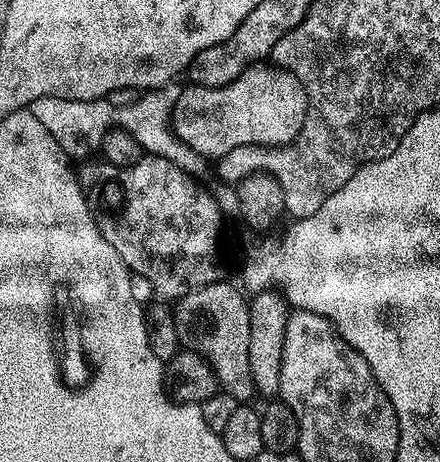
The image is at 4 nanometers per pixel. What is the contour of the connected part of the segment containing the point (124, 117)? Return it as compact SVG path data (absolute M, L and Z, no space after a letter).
M173 81L164 87L145 90L138 101L126 107L115 107L107 99L91 99L90 101L70 101L66 97L38 97L30 110L39 123L50 132L50 137L58 141L58 145L73 160L84 159L88 154L99 152L100 146L113 129L128 131L138 145L142 145L145 153L157 155L174 165L178 165L189 175L196 177L206 164L205 156L191 151L181 143L172 132L172 110L182 90L179 82Z

